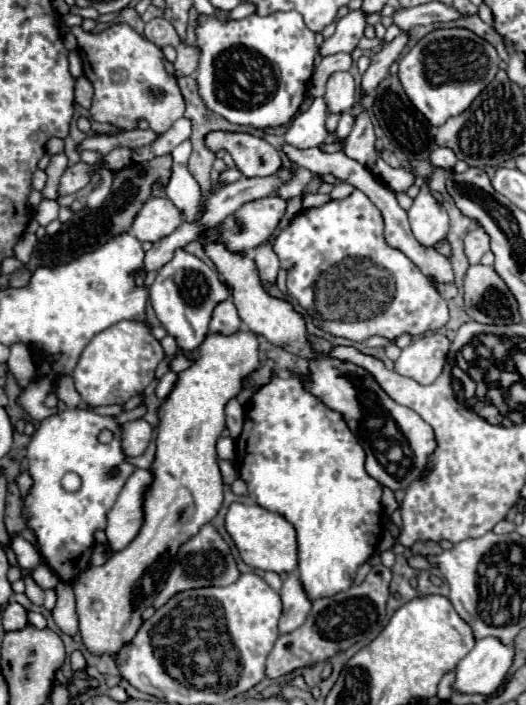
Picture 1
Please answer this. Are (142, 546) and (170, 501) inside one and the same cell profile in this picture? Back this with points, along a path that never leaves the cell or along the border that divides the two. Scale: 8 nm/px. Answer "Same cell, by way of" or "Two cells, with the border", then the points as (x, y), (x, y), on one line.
Same cell, by way of (154, 521)

